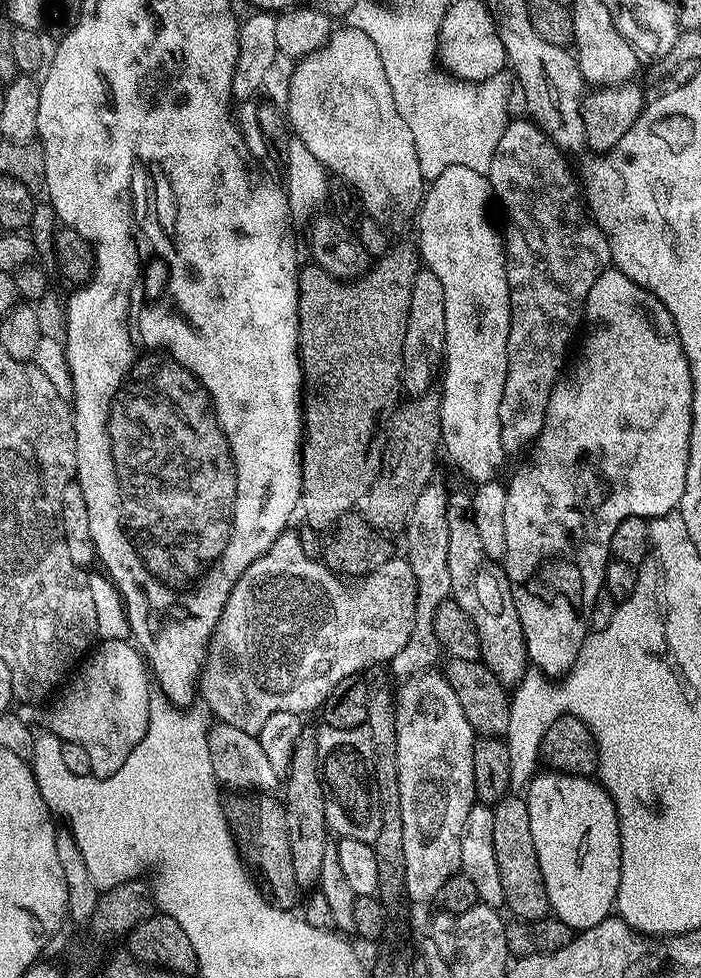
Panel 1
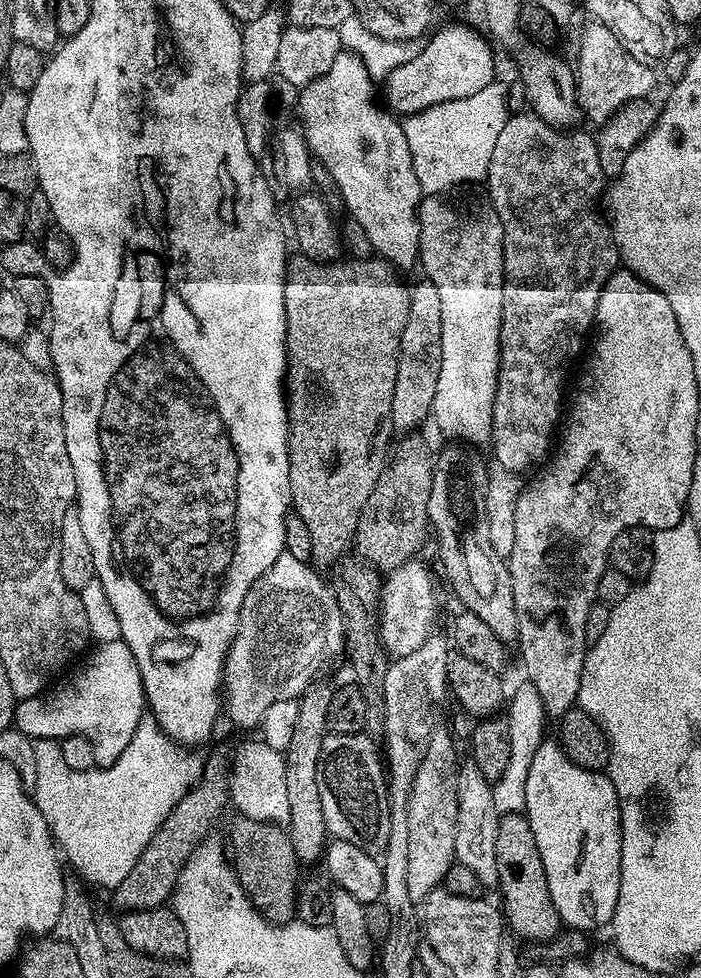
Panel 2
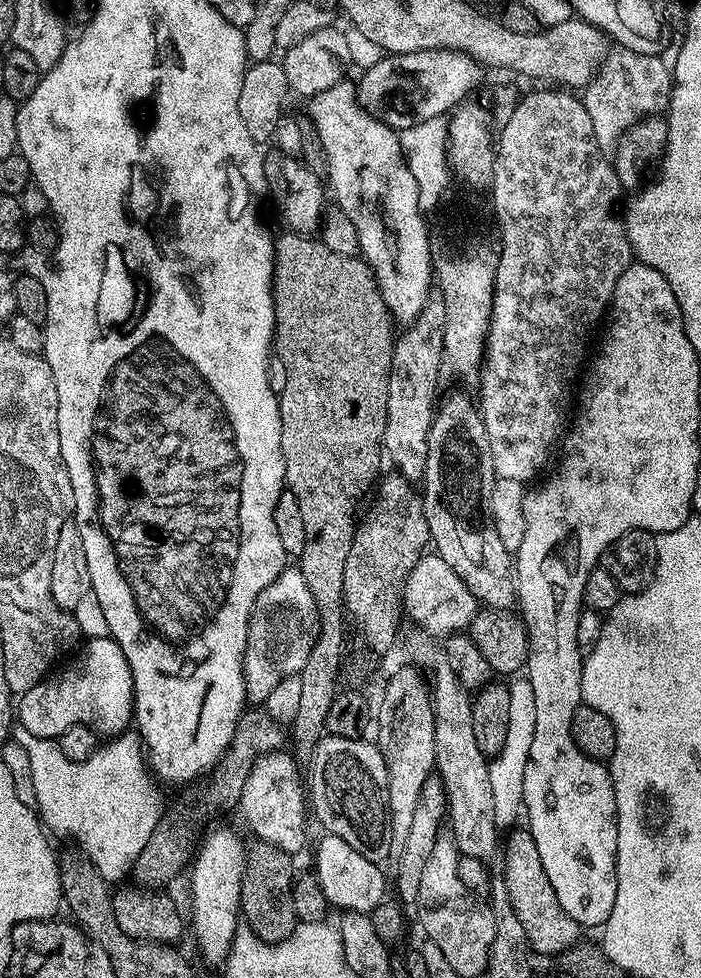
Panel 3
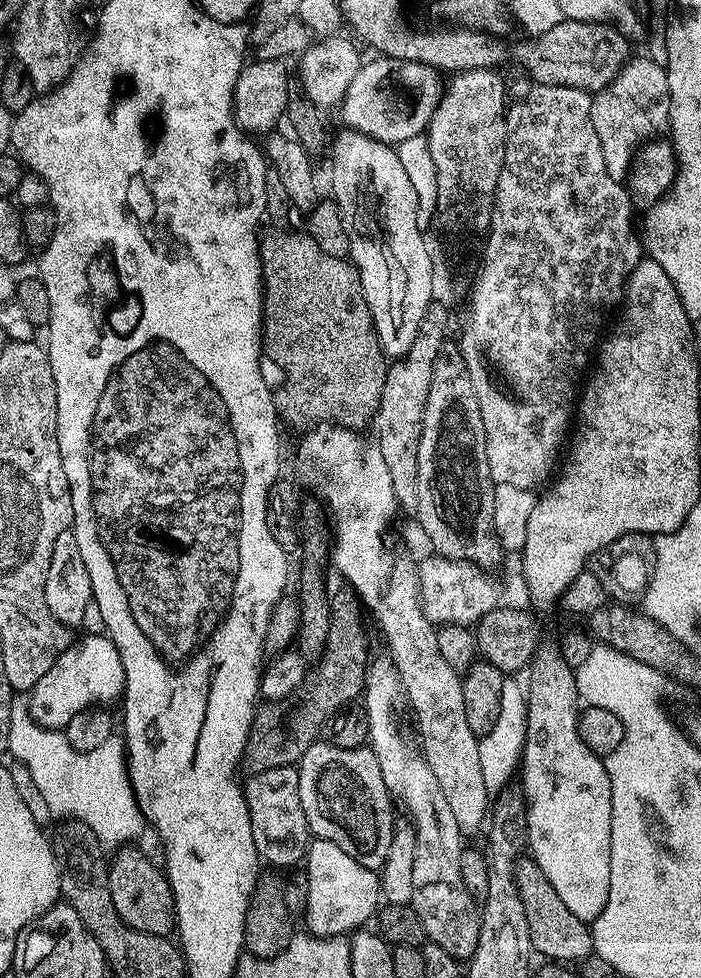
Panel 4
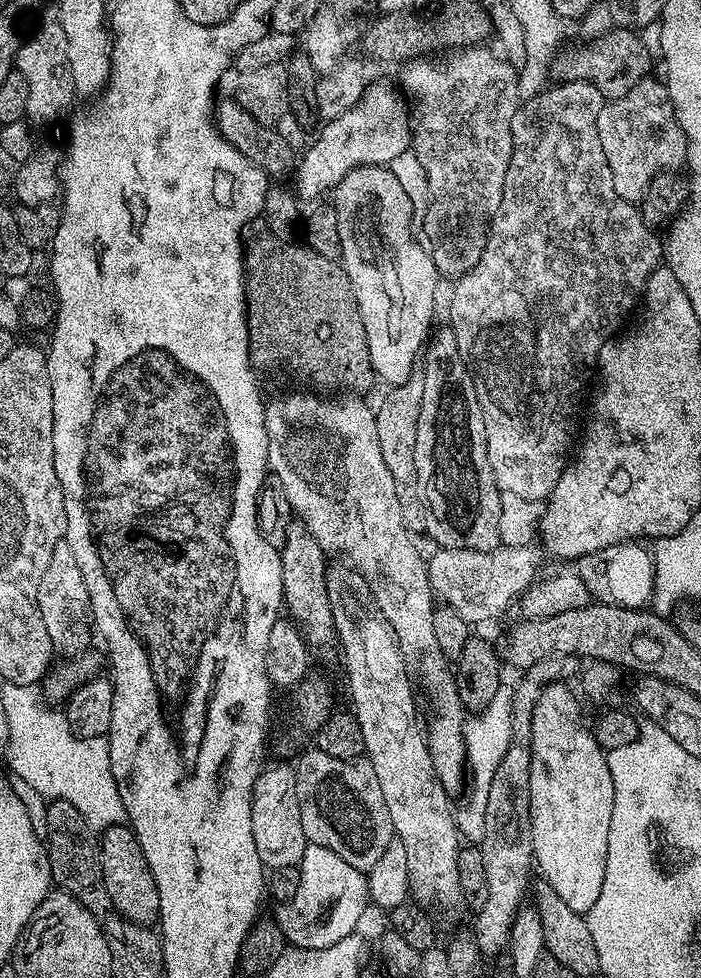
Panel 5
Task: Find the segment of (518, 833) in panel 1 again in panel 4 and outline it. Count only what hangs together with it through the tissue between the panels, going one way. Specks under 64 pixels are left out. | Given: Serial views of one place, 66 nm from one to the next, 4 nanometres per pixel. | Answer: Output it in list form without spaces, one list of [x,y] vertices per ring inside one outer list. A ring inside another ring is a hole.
[[[531,858],[521,859],[516,867],[518,894],[521,895],[526,923],[529,927],[530,942],[537,953],[541,952],[548,962],[583,962],[593,955],[592,929],[582,918],[573,914],[562,897],[550,886],[550,878],[542,874],[536,861]]]

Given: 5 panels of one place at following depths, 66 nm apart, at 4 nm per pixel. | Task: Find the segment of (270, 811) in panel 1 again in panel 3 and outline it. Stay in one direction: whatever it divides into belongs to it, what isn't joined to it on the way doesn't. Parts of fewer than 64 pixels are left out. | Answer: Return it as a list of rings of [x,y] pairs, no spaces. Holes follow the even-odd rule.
[[[253,839],[247,845],[244,857],[244,877],[240,887],[240,910],[247,927],[265,944],[277,944],[293,932],[297,926],[292,893],[293,857],[266,842]]]

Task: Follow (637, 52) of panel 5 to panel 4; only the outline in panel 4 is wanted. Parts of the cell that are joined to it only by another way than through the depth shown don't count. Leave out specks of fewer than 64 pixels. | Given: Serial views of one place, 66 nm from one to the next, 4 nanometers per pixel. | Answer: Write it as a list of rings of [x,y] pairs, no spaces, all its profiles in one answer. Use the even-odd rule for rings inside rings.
[[[565,18],[535,38],[524,38],[512,48],[512,56],[533,76],[536,84],[570,86],[598,93],[624,69],[630,59],[630,41],[611,24]]]

